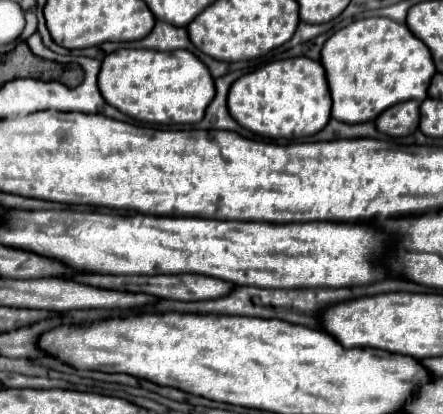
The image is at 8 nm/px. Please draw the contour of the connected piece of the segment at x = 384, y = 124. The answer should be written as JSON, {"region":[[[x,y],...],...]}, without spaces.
{"region":[[[408,100],[382,112],[376,120],[376,126],[386,136],[404,138],[418,128],[418,122],[420,122],[420,102]]]}

